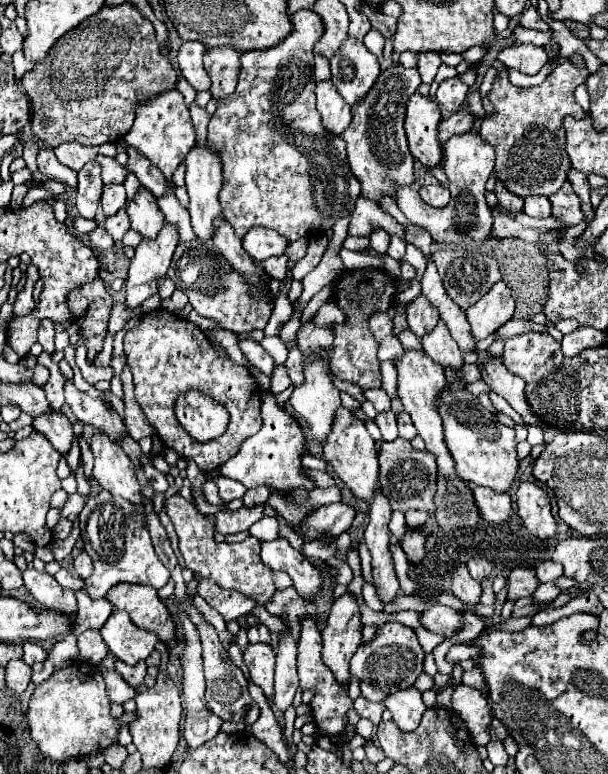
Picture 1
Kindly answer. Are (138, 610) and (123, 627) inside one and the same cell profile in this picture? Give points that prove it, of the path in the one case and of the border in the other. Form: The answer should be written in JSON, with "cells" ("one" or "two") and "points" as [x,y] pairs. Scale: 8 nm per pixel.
{"cells":"two","points":[[115,609],[125,611],[130,616],[130,619],[138,627],[144,628],[146,631],[151,631],[153,634],[156,634],[159,640]]}

